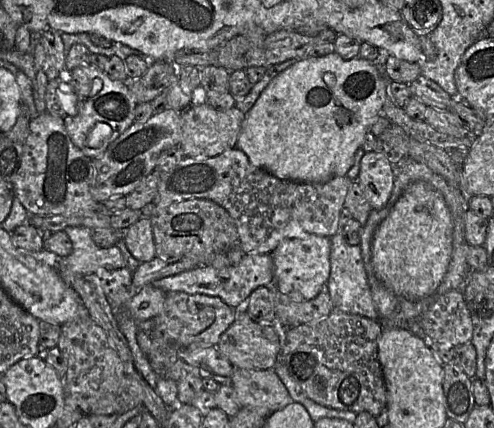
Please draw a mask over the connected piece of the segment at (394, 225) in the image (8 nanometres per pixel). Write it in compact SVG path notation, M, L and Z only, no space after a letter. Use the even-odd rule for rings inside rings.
M426 182L412 183L374 232L371 262L376 277L397 296L411 300L431 296L448 269L452 232L452 216L443 195Z

